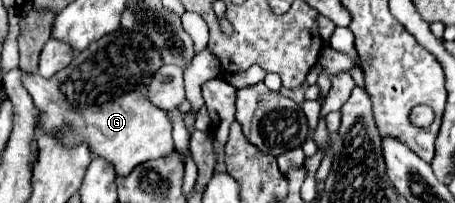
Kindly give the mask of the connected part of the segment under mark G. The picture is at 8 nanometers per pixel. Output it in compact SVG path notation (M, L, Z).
M116 29L102 39L94 41L84 49L84 53L78 53L70 65L50 79L44 79L34 73L22 71L22 85L34 99L36 107L42 111L40 129L52 131L60 135L60 139L66 145L76 145L80 141L86 141L94 155L104 157L116 167L118 175L128 175L136 165L154 159L154 157L168 157L174 151L172 141L172 121L168 117L168 111L156 107L148 99L148 85L152 81L152 75L162 67L162 55L152 45L152 41L136 29Z

